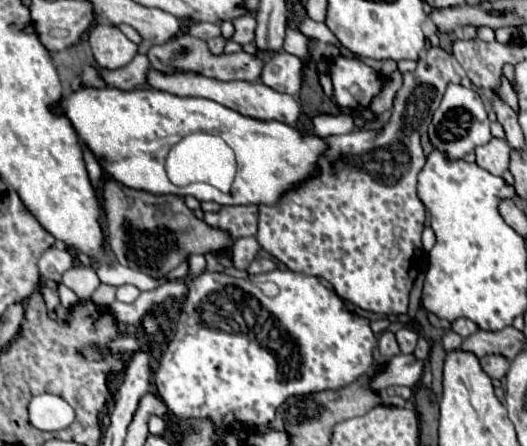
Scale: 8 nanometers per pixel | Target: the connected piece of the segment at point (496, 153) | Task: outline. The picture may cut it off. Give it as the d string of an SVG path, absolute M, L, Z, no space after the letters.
M493 138L491 142L475 148L477 164L495 176L501 176L509 168L509 152L511 148L501 138Z

